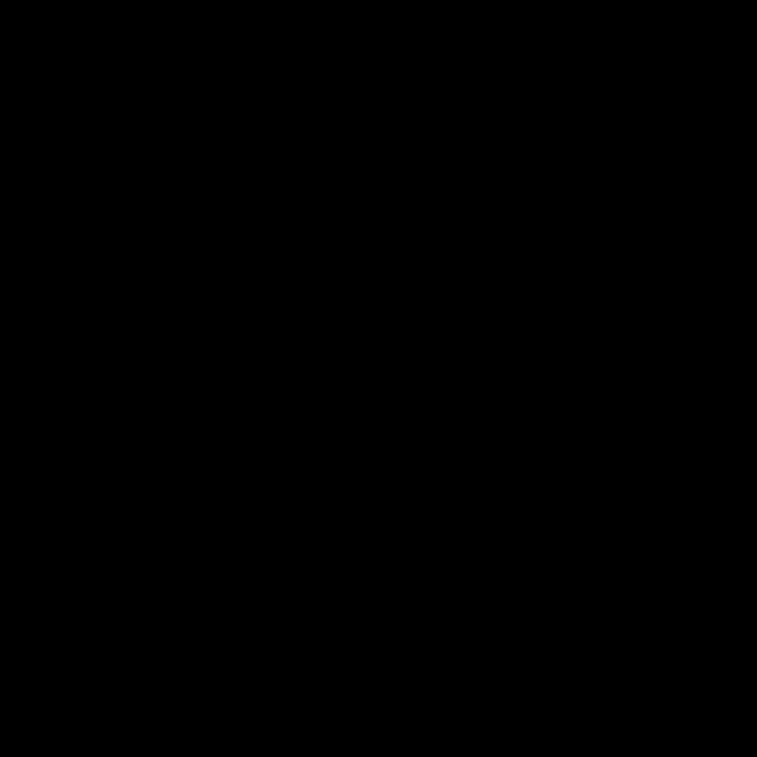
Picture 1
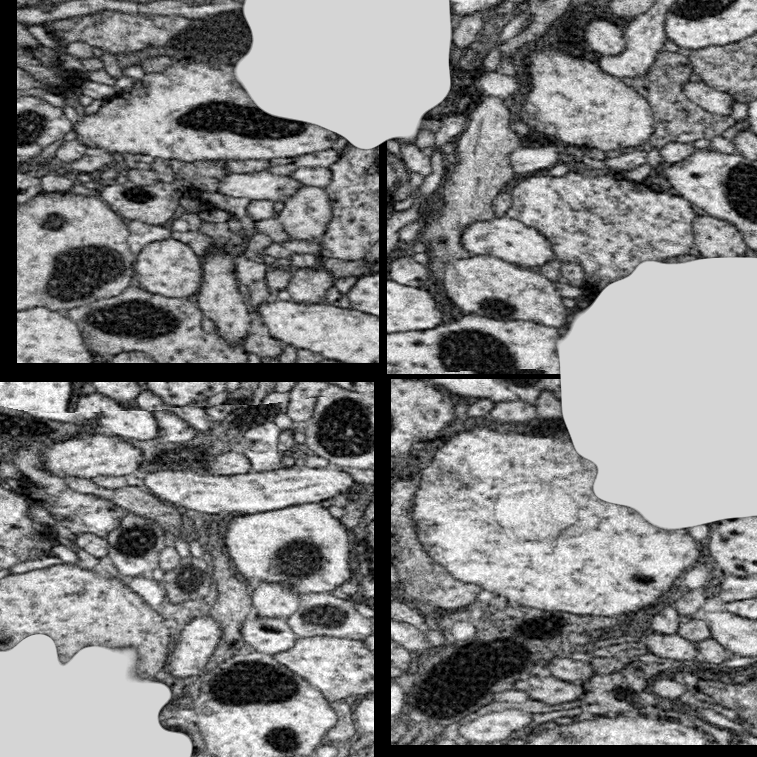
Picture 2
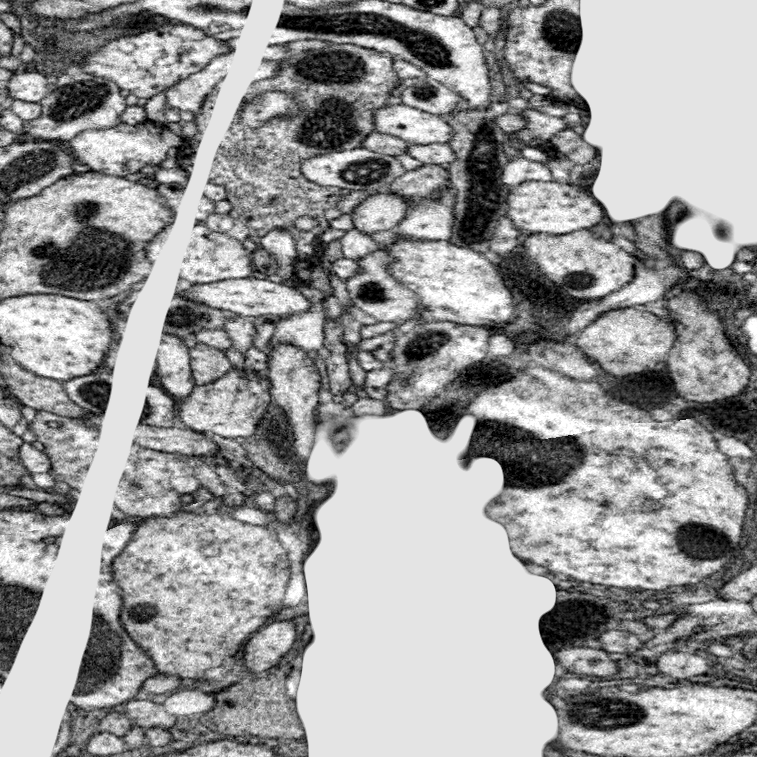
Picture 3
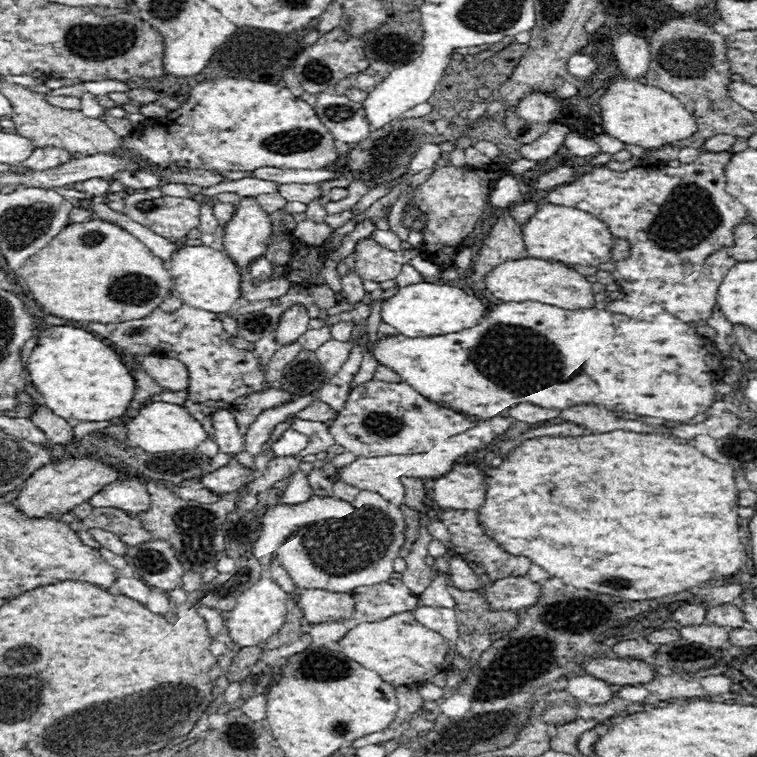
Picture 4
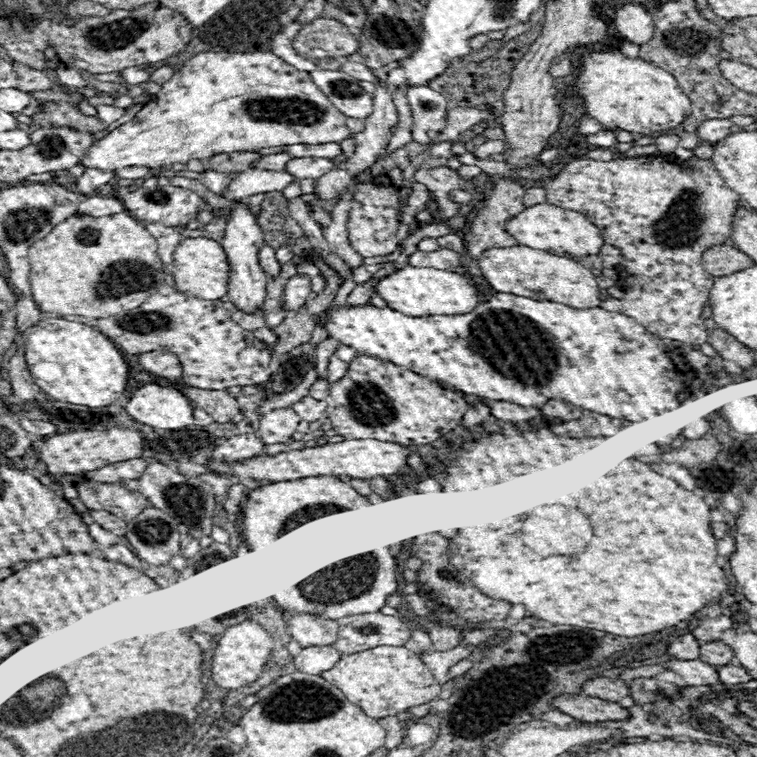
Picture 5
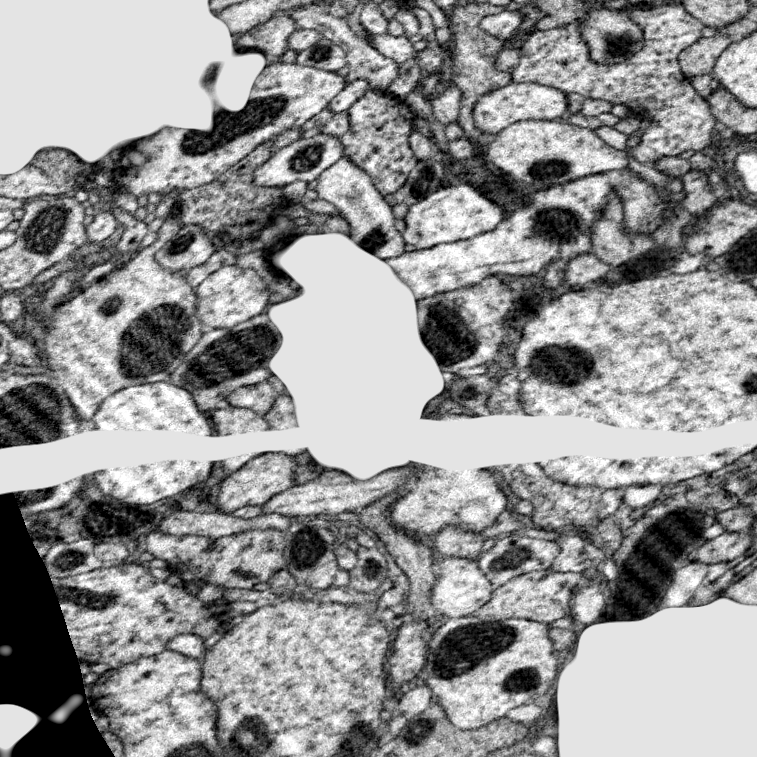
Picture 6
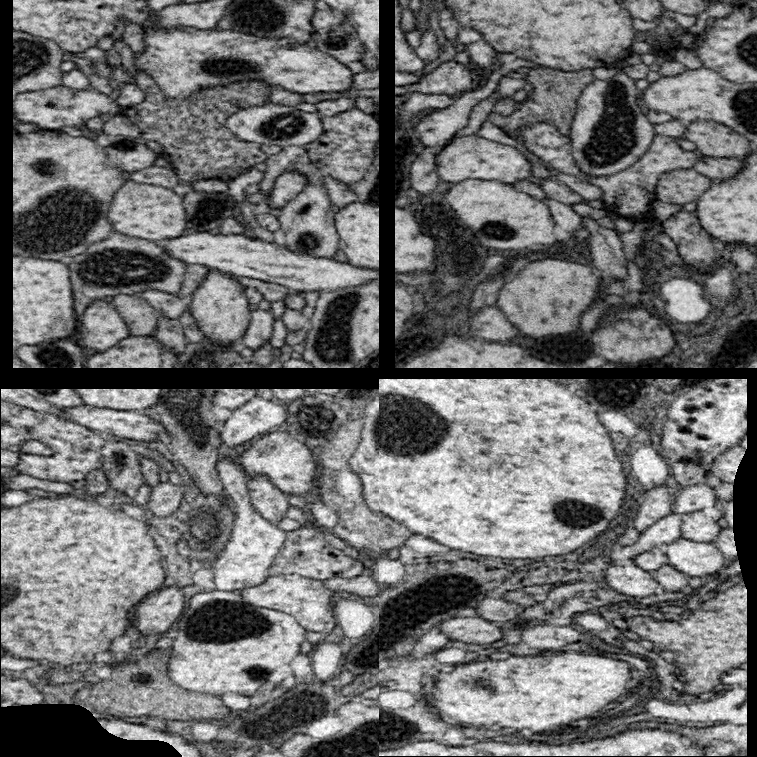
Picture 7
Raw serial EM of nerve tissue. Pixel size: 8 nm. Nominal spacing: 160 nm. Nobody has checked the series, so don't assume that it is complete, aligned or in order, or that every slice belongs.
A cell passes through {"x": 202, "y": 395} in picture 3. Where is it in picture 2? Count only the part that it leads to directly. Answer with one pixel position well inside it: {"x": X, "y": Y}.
{"x": 96, "y": 455}

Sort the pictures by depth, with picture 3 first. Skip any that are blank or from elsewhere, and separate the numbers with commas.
3, 7, 6, 2, 5, 4

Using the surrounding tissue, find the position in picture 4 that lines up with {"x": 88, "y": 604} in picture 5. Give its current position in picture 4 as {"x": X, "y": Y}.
{"x": 95, "y": 620}

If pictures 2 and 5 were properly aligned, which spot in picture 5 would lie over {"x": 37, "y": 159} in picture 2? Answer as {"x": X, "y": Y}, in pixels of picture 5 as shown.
{"x": 67, "y": 172}

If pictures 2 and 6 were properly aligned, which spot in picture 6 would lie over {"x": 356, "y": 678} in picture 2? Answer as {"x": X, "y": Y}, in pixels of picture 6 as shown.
{"x": 566, "y": 601}

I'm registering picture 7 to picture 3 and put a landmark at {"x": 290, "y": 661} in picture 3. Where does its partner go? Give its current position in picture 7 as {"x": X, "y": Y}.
{"x": 170, "y": 635}

